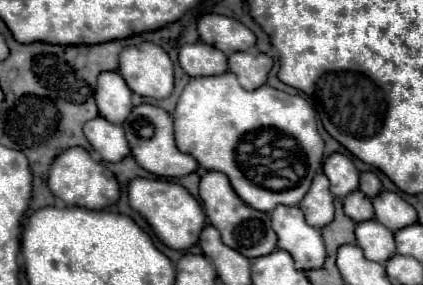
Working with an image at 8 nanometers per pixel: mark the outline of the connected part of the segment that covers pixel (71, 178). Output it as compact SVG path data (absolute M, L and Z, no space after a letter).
M85 148L63 150L51 166L47 186L63 202L67 202L71 206L81 206L87 210L103 210L107 206L113 206L113 204L117 204L119 194L121 194L115 176L101 162L93 160Z

